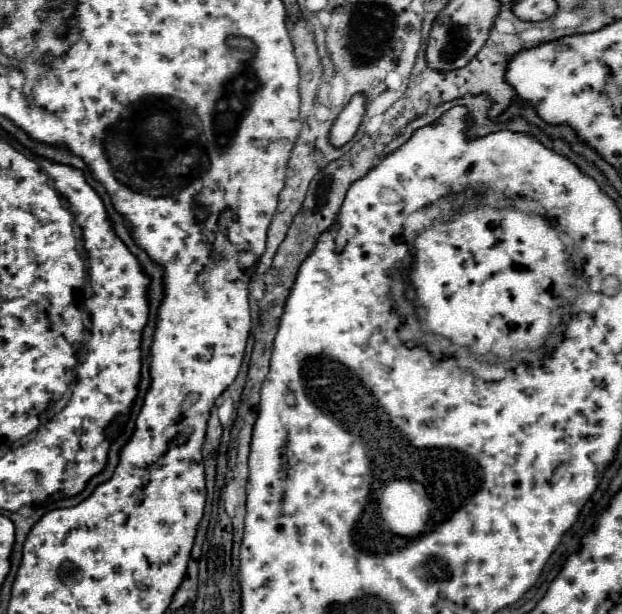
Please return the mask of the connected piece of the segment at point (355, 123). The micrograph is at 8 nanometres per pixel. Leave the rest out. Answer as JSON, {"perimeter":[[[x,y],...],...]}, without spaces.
{"perimeter":[[[357,94],[335,120],[335,124],[329,132],[329,144],[335,148],[341,148],[343,144],[347,144],[355,136],[361,120],[363,120],[363,114],[365,114],[365,96]]]}

